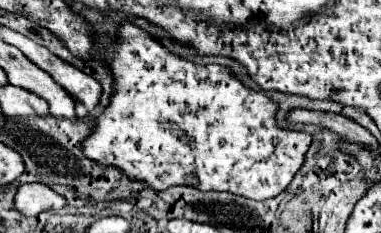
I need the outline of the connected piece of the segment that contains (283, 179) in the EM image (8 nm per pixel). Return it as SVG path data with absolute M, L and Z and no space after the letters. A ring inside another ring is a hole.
M131 23L121 25L117 47L109 49L105 61L115 77L115 93L105 113L99 115L93 135L85 139L83 151L89 159L121 167L131 179L141 179L155 191L171 185L193 185L201 191L227 191L257 201L285 191L303 165L311 135L279 129L275 125L277 105L239 81L225 81L225 67L189 63L163 49L153 53L151 35Z

